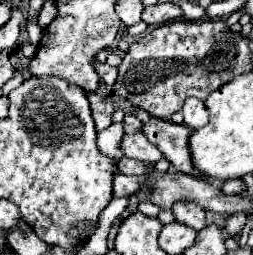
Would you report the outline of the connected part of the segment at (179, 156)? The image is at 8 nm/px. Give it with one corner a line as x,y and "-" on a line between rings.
149,115
141,131
155,147
159,147
163,157
167,157
175,169
179,169
181,173
191,173
191,175
197,173
189,157
187,137
191,129
187,125
177,125
173,121
165,121
165,119
157,119

